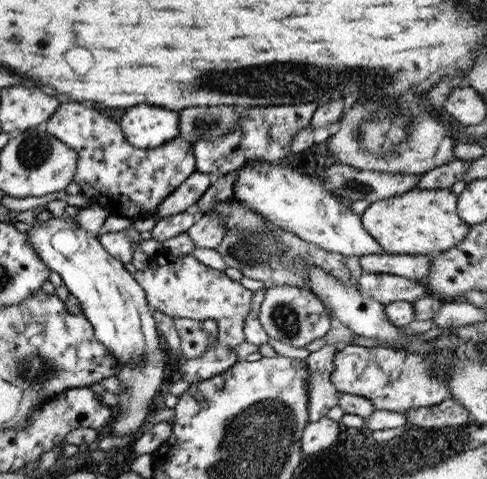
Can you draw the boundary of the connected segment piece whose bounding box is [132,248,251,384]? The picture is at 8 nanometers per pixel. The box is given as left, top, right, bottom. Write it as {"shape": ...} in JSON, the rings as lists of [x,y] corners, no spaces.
{"shape":[[[165,248],[151,256],[147,267],[135,271],[132,278],[144,292],[147,306],[151,311],[163,312],[172,319],[190,318],[200,322],[206,318],[215,320],[219,332],[218,348],[204,352],[195,359],[187,358],[179,366],[179,374],[183,376],[183,380],[191,384],[211,378],[227,370],[238,360],[234,348],[244,341],[243,321],[250,310],[251,291],[243,288],[237,281],[227,278],[223,271],[197,262],[190,254],[175,256]]]}

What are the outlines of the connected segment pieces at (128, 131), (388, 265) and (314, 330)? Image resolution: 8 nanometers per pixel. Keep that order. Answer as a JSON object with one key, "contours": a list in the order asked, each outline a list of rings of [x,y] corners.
{"contours":[[[[148,104],[126,108],[118,124],[127,143],[145,150],[161,146],[179,134],[177,111]]],[[[373,253],[360,256],[359,266],[367,274],[393,274],[423,282],[430,269],[431,257],[433,255]]],[[[285,284],[265,289],[263,300],[259,306],[258,321],[265,334],[270,338],[295,348],[302,348],[315,338],[325,336],[331,326],[331,319],[326,314],[325,307],[315,295],[306,289]]]]}

